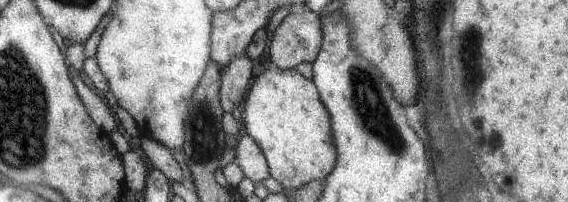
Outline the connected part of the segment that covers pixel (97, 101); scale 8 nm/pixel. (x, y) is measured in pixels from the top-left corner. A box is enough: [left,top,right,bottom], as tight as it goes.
[65,64,117,133]

